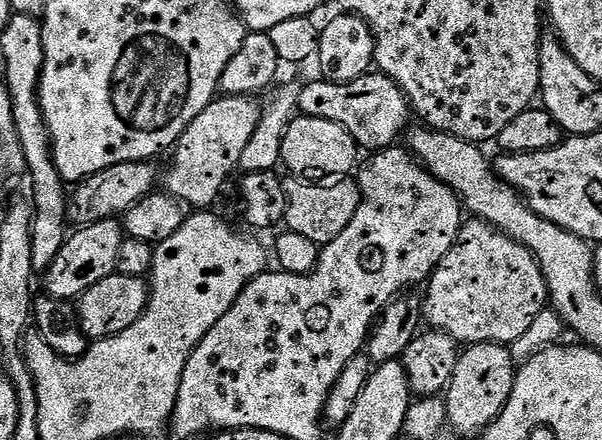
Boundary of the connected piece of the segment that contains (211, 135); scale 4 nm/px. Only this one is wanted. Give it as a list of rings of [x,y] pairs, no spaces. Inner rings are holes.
[[[220,95],[211,101],[185,131],[173,149],[175,157],[171,169],[165,172],[165,191],[167,195],[183,201],[184,205],[195,210],[207,210],[223,192],[227,179],[237,172],[241,154],[253,138],[261,115],[258,99],[249,96]]]

